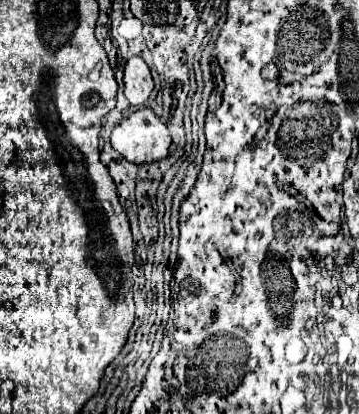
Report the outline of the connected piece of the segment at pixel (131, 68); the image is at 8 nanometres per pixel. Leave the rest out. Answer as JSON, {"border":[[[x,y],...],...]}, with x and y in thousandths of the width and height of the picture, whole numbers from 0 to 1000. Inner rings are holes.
{"border":[[[390,135],[357,140],[345,159],[345,227],[362,242],[362,251],[396,256],[412,242],[423,213],[429,203],[423,203],[418,164],[407,159],[407,150]]]}

